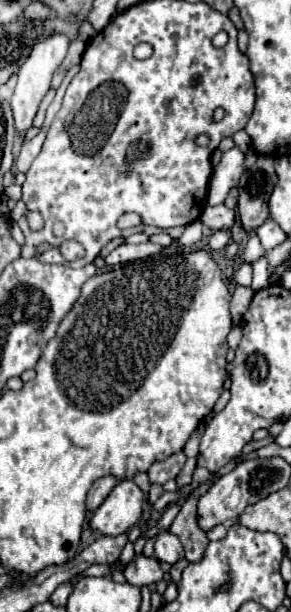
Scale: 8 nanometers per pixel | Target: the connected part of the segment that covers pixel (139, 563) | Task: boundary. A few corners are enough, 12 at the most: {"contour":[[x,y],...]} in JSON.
{"contour":[[135,556],[123,570],[133,586],[163,578],[157,558]]}

